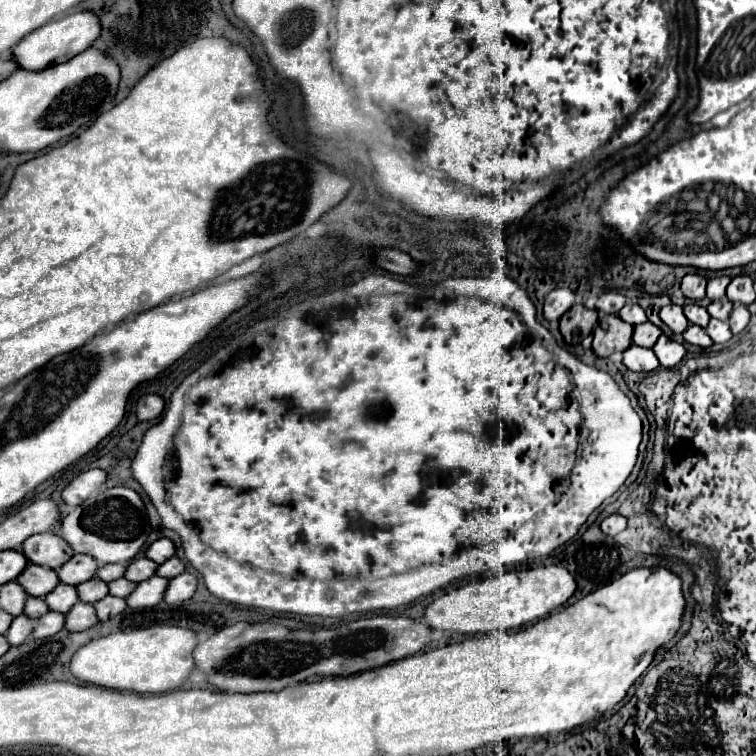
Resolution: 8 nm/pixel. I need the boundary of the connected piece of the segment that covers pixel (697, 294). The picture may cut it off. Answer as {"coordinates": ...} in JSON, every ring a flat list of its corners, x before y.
{"coordinates":[[686,274,682,278,682,292,686,298,700,300,706,296,706,278,700,274]]}

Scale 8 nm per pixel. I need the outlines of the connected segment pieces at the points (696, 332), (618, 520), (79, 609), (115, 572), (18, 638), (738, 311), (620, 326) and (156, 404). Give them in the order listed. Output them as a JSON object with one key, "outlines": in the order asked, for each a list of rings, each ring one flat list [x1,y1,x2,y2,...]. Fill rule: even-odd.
{"outlines":[[[690,324,690,326,684,330,682,336,684,336,684,340,686,340,688,344,702,346,702,348,712,346,712,340,710,340,710,336,706,334,706,330,704,330,702,326,694,326,694,324]],[[610,514,602,522,602,532,606,532,608,536,616,536,624,528,626,528,626,518,622,514]],[[76,602,72,610,64,616,64,628,70,632,82,632,86,628,92,628,98,622,96,610,92,604]],[[116,562,116,564,106,564,106,566,100,566,98,570,96,570,96,576,100,578,100,580,104,580,104,582,112,582,112,580,116,580,116,578,122,578,122,572,126,570,126,564,122,564,122,562]],[[16,616,14,620,12,620,12,624,10,624,10,628,8,628,8,632,6,632,6,640,8,640,8,644,10,646,18,646,18,644,22,644,28,636,30,636,30,632,32,632,32,620,28,618,28,616]],[[736,302,736,304,734,304,734,310,732,310,730,318,728,318,728,324,730,324,732,334,740,334,740,332,748,326,748,322,750,322,750,312,748,312,748,308,742,306,740,302]],[[614,314,606,316,604,322,608,324,608,328,602,330,600,326,596,326,594,342,592,342,594,354,602,358,610,356,612,352,624,352,632,344,632,326,630,324,626,324,624,320,620,320]],[[144,394,144,396,140,396,140,400,136,404,136,414,138,414,140,422,158,418,162,414,162,410,164,410,164,400,158,394]]]}

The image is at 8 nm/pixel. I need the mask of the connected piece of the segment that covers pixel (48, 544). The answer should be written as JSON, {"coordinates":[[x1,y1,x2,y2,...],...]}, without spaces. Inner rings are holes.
{"coordinates":[[34,534,24,540,22,554,32,562,40,566,48,566,52,570,58,570,70,556,74,554,72,548,56,534]]}

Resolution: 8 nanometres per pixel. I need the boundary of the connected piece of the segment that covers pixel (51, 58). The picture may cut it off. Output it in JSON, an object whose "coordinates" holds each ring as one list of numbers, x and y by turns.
{"coordinates":[[72,12,60,20,54,20,34,32,30,32,12,50,12,58,18,64,18,68,38,72,42,68,48,68,50,64,66,62,66,60,74,58,76,54,84,52,86,48,90,48,90,44,96,40,96,36,98,36,98,18,90,16,90,12]]}

